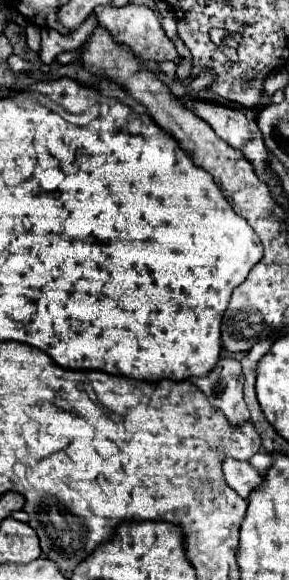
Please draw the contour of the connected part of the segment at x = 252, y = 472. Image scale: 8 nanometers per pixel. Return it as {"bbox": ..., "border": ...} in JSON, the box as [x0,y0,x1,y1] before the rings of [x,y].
{"bbox":[222,459,264,499],"border":[[[226,459],[222,463],[224,469],[224,479],[226,483],[242,497],[248,499],[248,495],[258,489],[264,481],[264,475],[260,471],[256,471],[248,461],[234,461],[234,459]]]}

